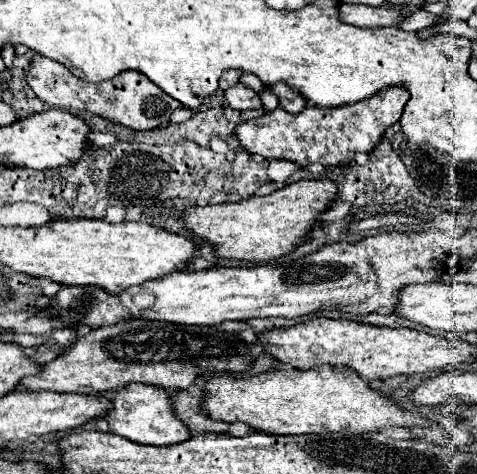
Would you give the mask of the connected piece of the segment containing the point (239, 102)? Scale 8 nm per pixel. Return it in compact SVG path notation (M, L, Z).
M236 82L234 86L230 86L224 92L224 98L228 100L230 108L234 108L234 110L258 110L258 108L262 108L260 96L252 88L244 86L242 82Z

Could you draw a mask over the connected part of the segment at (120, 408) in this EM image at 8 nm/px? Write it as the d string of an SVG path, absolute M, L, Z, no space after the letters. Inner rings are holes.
M130 384L124 390L114 392L110 400L114 406L104 416L106 422L110 424L110 432L120 434L132 442L150 444L150 446L172 446L192 436L190 428L184 422L180 422L180 418L176 416L170 392L166 392L164 388L150 384Z

